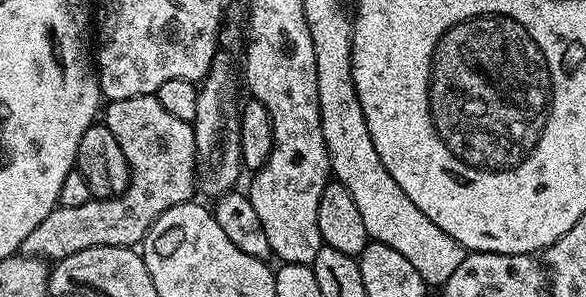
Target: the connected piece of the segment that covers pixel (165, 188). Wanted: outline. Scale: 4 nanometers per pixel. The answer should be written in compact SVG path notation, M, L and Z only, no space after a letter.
M135 95L125 99L111 100L103 108L102 122L114 133L118 145L122 145L122 153L126 153L128 162L128 188L116 199L91 199L86 205L73 207L56 206L37 227L22 241L20 251L25 255L34 255L37 259L55 261L70 257L70 253L78 253L82 249L95 247L130 247L143 244L154 221L166 209L179 203L187 203L197 194L196 185L196 138L194 126L186 121L178 121L178 117L166 113L155 95Z

